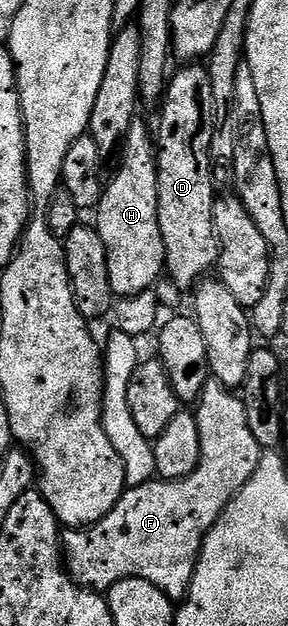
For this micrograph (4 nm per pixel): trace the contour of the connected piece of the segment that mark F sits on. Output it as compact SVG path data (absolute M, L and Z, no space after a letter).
M212 377L204 385L194 416L200 429L200 461L196 469L188 473L188 477L127 487L117 505L100 521L90 524L89 527L66 527L63 530L62 553L66 560L66 569L81 587L106 593L119 579L143 579L156 585L156 589L163 591L170 600L185 600L192 585L192 577L196 573L200 549L212 525L216 525L216 521L224 513L226 506L234 500L236 493L240 493L240 489L248 485L264 454L264 449L258 444L256 437L252 437L252 429L248 429L245 398L218 379Z

